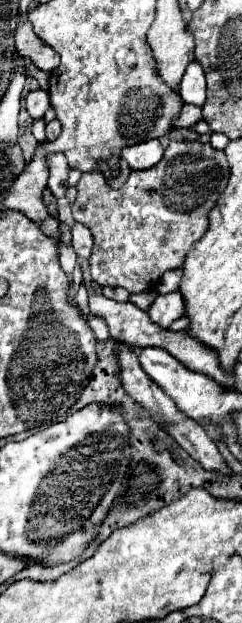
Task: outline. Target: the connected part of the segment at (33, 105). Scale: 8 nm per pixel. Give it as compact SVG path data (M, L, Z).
M35 90L29 92L25 98L25 108L31 114L33 120L41 120L45 116L45 112L51 108L49 104L49 94L45 90Z

